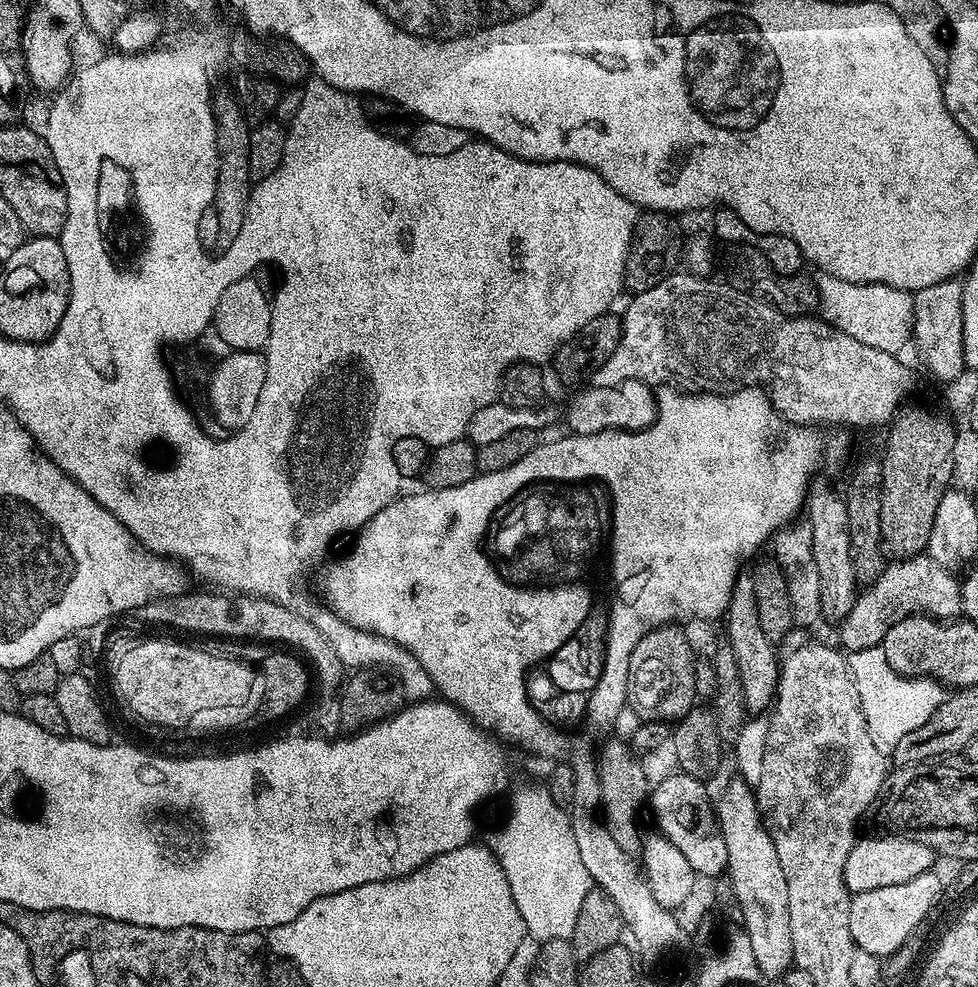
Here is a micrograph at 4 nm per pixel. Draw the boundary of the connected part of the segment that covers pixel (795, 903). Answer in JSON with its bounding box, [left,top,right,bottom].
[754,644,890,950]

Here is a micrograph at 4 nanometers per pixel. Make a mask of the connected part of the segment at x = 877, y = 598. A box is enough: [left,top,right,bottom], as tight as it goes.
[839,554,961,652]

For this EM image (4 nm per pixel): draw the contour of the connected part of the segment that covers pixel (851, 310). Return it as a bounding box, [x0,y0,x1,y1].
[814,272,914,354]

